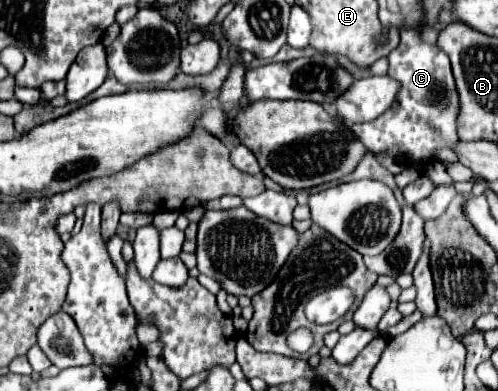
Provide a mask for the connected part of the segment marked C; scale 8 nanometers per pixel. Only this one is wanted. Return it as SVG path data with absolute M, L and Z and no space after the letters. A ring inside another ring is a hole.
M404 29L400 37L400 45L386 57L390 65L388 73L400 83L396 103L374 121L354 123L352 131L372 153L398 145L402 159L406 157L412 163L428 163L438 147L454 147L460 141L456 133L458 91L450 61L440 47L424 43L422 35L410 29ZM432 127L438 131L432 131Z

